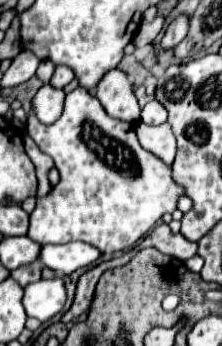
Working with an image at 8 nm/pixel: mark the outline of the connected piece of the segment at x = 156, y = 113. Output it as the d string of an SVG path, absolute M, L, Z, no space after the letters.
M150 100L142 108L142 122L146 122L146 124L162 124L162 122L166 122L166 108L158 100Z

